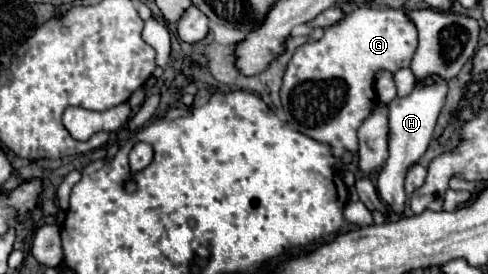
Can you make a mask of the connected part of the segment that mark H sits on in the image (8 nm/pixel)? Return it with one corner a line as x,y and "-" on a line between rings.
430,74
422,80
418,80
414,90
408,96
402,96
402,98
396,96
388,104
388,110
390,110
390,144
388,144
390,146
390,156
388,156
386,164
382,166
382,170
380,170
376,188
378,188
378,196
396,214
400,214
404,210
404,202
406,202
406,192
404,192
406,172
426,152
426,148
428,148
428,144
434,136
434,126
436,126
438,114
444,106
446,92
448,92
448,82
438,74

